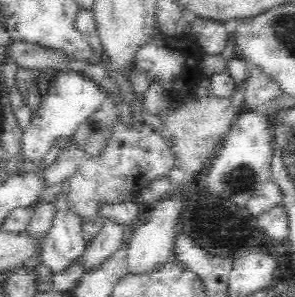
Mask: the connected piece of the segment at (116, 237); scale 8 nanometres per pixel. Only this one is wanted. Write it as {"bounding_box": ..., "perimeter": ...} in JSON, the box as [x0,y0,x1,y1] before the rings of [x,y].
{"bounding_box":[81,219,129,273],"perimeter":[[[105,219],[102,228],[97,232],[94,240],[86,245],[86,250],[81,256],[84,273],[98,268],[116,252],[127,239],[129,228],[112,219]]]}

